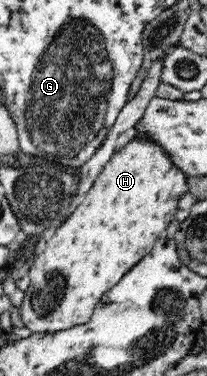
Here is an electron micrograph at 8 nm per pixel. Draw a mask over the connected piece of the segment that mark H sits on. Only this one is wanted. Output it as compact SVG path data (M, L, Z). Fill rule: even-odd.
M139 136L132 137L132 140L127 143L127 146L119 153L115 153L111 161L103 168L103 171L97 176L90 190L83 197L82 204L79 204L67 220L63 222L51 235L48 235L45 249L35 257L34 262L31 264L29 276L29 288L26 289L25 296L19 306L20 318L22 323L32 333L38 334L55 334L57 332L71 329L76 325L87 323L92 316L93 309L99 303L101 297L109 292L117 282L132 268L137 265L153 249L154 243L157 238L165 234L166 227L176 219L175 211L177 211L177 201L179 195L187 193L187 175L183 174L179 168L173 166L171 159L158 147L153 141L148 139L140 139Z

